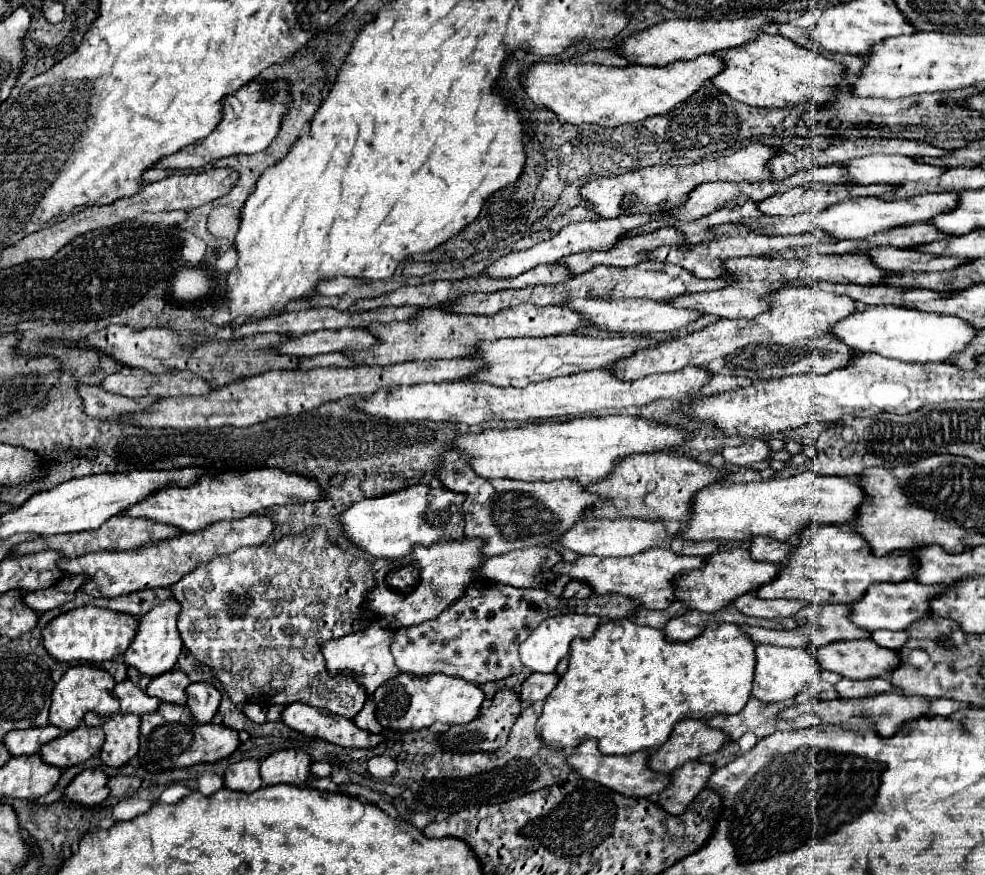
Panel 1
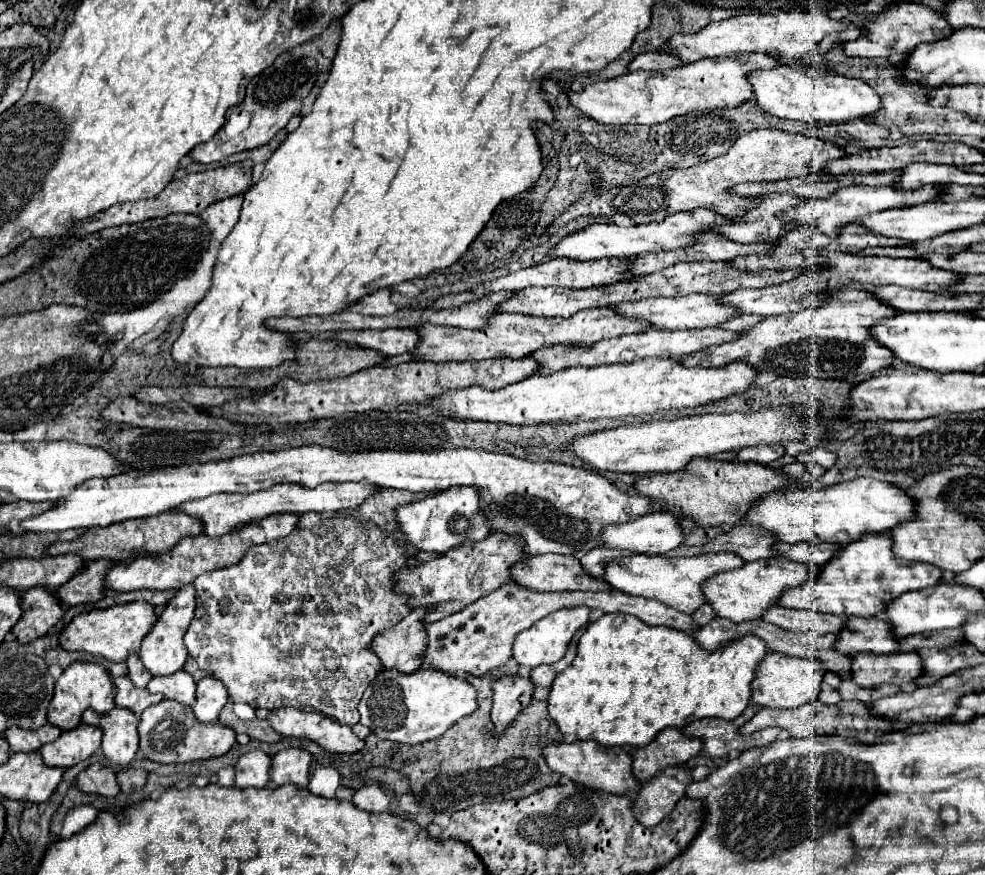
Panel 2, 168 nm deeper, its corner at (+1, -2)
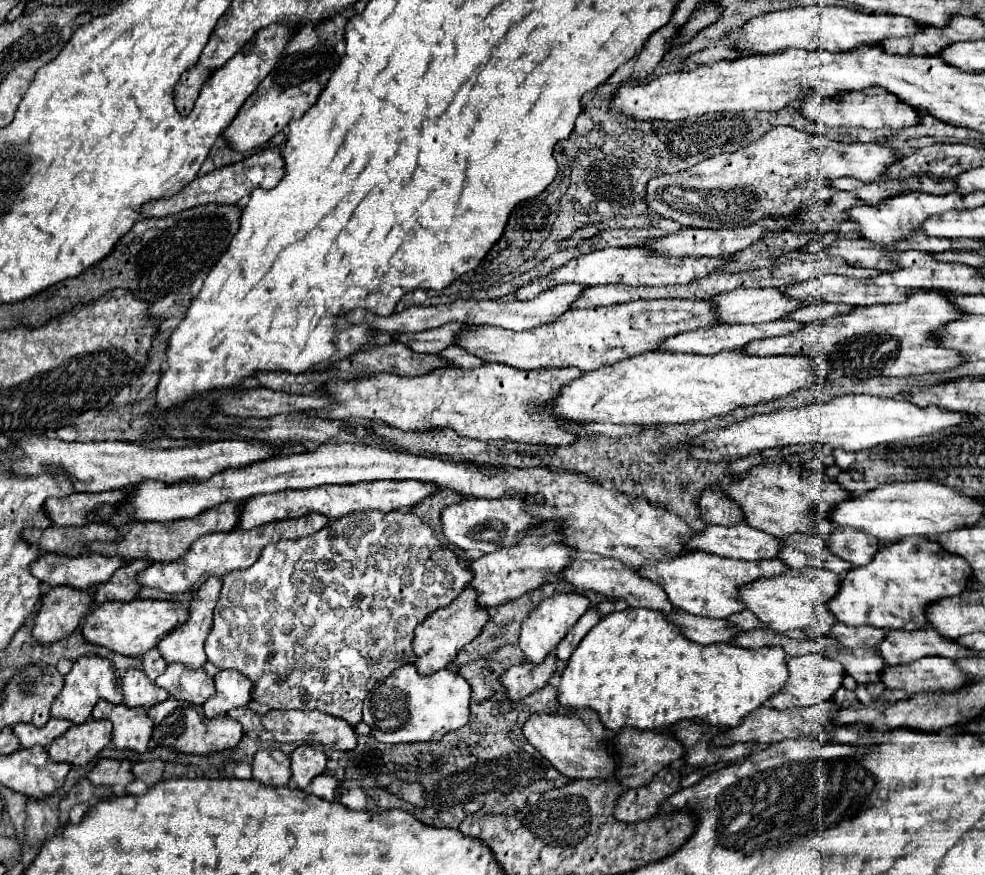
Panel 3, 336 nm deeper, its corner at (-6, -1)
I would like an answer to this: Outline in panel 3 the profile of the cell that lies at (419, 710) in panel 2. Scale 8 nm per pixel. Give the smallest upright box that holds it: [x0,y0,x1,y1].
[364,664,470,744]

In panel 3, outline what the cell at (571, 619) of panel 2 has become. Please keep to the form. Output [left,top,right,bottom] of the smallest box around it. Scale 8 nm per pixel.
[520,594,590,662]

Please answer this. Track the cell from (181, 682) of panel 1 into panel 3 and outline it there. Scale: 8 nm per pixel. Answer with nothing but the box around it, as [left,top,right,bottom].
[156,664,216,706]

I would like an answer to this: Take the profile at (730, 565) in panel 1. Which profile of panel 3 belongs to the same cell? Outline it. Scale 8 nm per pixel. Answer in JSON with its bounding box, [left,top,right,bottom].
[744,568,840,634]

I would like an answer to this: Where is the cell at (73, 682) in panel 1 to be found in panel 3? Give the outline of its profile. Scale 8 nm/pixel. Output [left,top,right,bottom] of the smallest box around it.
[52,656,124,724]

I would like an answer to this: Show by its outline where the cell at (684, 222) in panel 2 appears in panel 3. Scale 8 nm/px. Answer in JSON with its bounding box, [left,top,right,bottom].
[646,218,794,256]

